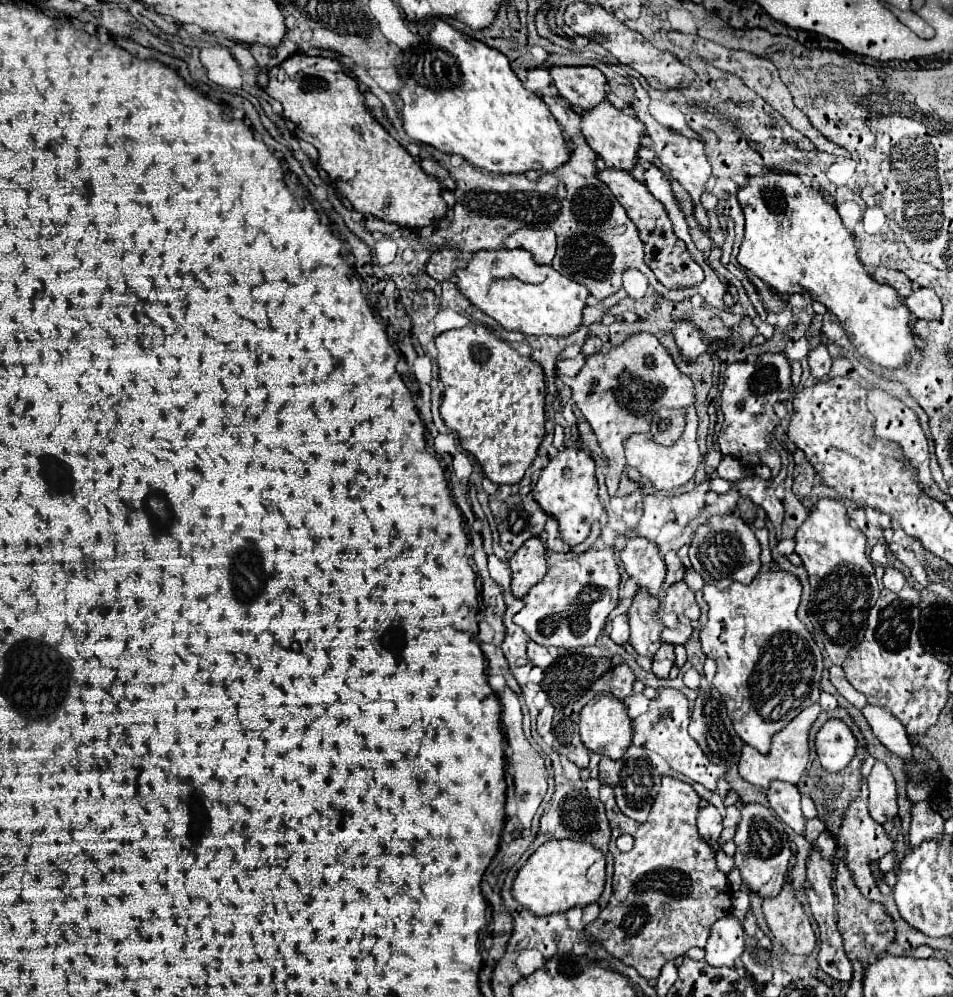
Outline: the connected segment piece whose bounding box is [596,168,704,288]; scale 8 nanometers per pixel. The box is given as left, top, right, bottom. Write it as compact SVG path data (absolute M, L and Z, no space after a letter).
M610 168L598 170L596 176L612 190L612 194L624 206L626 214L638 226L640 240L644 242L644 252L646 252L644 260L652 268L652 272L656 274L656 278L666 288L686 288L686 286L694 286L694 284L698 284L698 282L704 280L702 268L692 260L692 256L688 254L684 242L674 234L672 224L668 220L668 214L666 214L664 206L650 196L650 192L646 190L646 186L642 182L638 182L632 174L626 174L622 170L610 170Z

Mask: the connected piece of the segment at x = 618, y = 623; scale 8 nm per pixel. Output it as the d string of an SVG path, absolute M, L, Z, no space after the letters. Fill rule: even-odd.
M614 618L612 620L612 634L610 638L616 642L616 644L624 644L630 636L630 628L628 628L628 620L626 618Z

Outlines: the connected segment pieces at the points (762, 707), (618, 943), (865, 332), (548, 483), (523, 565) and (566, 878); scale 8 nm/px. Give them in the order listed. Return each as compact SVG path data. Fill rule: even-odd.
M786 570L758 572L754 582L748 586L734 584L726 590L718 590L716 586L706 584L702 588L704 600L708 602L708 622L700 630L700 646L704 654L708 658L714 658L718 666L712 684L726 698L726 708L736 734L744 744L750 744L760 754L768 754L772 736L778 734L786 724L790 724L792 718L800 714L800 710L818 702L820 694L822 652L806 630L804 622L800 622L796 616L800 592L800 580Z
M664 776L658 796L654 800L654 806L650 810L650 816L642 824L634 822L632 818L626 818L618 810L612 788L608 784L602 784L600 800L606 806L606 814L612 826L610 852L614 856L614 894L608 906L600 912L600 916L594 922L590 922L584 928L584 932L592 940L600 940L600 944L612 956L622 960L626 966L636 968L640 976L652 980L652 978L658 978L660 968L666 962L676 960L678 956L684 956L694 946L698 948L706 946L712 922L718 918L724 918L730 912L730 886L728 886L726 874L718 870L710 846L698 836L696 814L700 810L698 806L700 798L690 784ZM620 834L632 834L636 840L634 848L626 854L616 848L616 838Z
M762 168L758 174L748 176L748 182L746 182L742 188L738 188L738 202L740 202L740 206L742 206L744 220L746 220L746 222L744 222L744 242L742 242L740 254L738 254L738 262L740 262L744 268L752 270L758 278L762 278L762 280L764 280L770 288L774 288L778 294L788 294L788 296L790 296L790 294L810 294L814 300L820 300L834 316L838 316L840 324L842 324L844 330L848 332L848 338L850 338L850 342L854 344L854 348L858 350L858 354L870 358L874 364L898 368L898 366L910 362L910 352L916 350L914 340L912 340L912 330L910 330L910 328L912 328L912 314L910 314L910 310L902 304L902 298L892 290L892 286L878 284L878 282L864 270L864 266L862 266L860 260L858 260L858 248L856 248L854 236L844 228L844 224L842 224L842 220L840 220L836 208L824 200L824 194L822 194L822 192L818 192L818 190L806 186L806 184L800 180L800 176L796 176L796 174L792 174L792 172L780 172L780 170Z
M564 448L542 468L542 474L532 490L534 500L540 508L558 520L560 536L568 546L576 546L584 542L590 534L590 528L596 520L602 520L606 510L598 498L598 484L594 478L594 460L588 450L580 448Z
M540 538L526 540L516 554L508 560L512 568L512 594L524 598L524 594L546 574L546 546Z
M550 840L542 844L542 848L538 848L520 868L512 892L524 908L528 908L532 914L544 916L596 902L604 890L604 882L606 860L598 848L576 840Z

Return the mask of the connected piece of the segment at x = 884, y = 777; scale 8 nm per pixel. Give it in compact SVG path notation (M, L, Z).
M876 760L868 776L868 790L870 790L870 796L868 796L870 816L880 824L884 824L886 820L892 820L898 814L896 786L888 766L880 760Z

